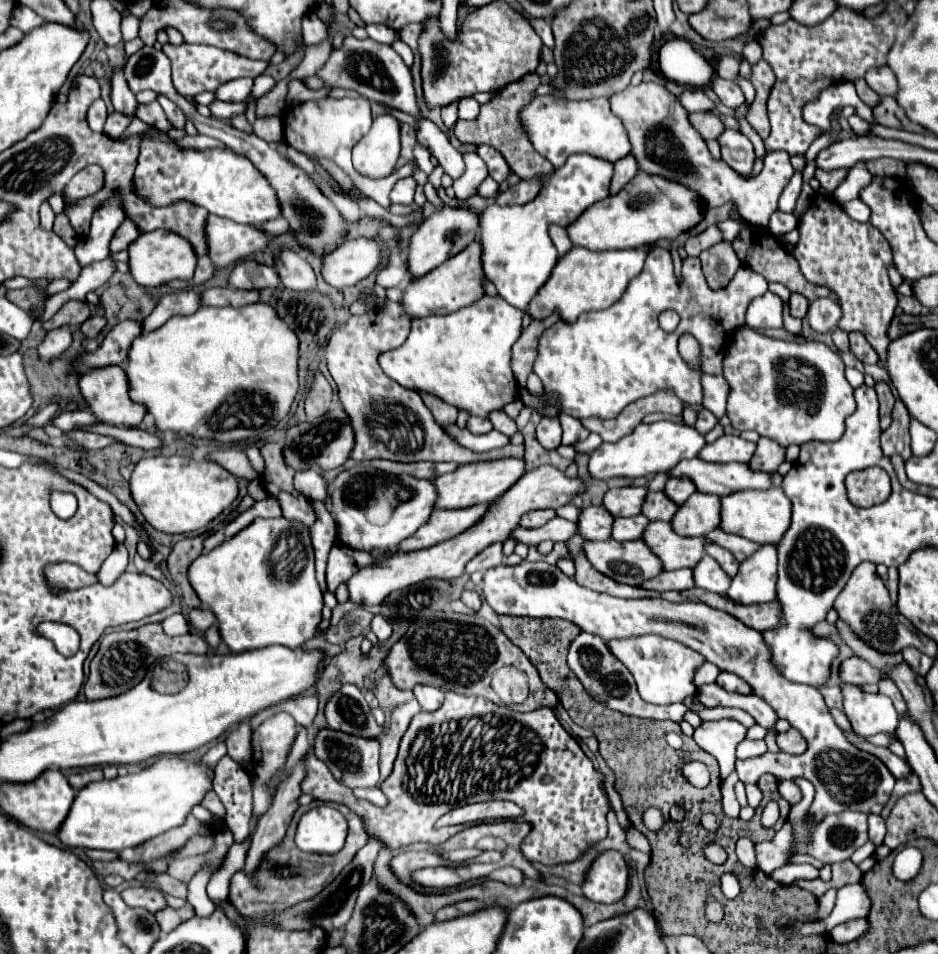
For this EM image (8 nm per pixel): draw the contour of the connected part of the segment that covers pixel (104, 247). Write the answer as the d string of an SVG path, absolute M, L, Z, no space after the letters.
M116 195L102 209L98 209L94 213L90 235L84 241L78 241L74 247L80 267L86 267L94 261L102 261L110 255L108 253L110 239L112 239L114 231L120 227L120 223L124 221L124 217L126 215L124 215L124 211L120 207L120 199Z

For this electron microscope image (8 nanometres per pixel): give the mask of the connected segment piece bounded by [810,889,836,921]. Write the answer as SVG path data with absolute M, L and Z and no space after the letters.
M830 889L826 895L822 895L822 897L818 899L818 909L816 909L814 917L810 917L810 919L812 919L812 921L826 919L826 917L832 913L834 903L836 903L836 891L832 891L832 889Z

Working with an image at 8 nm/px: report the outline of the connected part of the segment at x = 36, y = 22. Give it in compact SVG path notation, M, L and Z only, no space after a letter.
M22 4L15 6L10 19L11 26L17 27L24 32L40 27L44 23L45 21L42 17Z

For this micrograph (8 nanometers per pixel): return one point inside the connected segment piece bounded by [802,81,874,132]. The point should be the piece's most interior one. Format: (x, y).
(820, 109)

